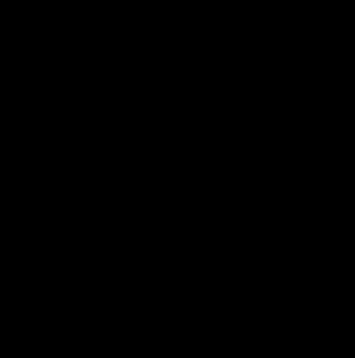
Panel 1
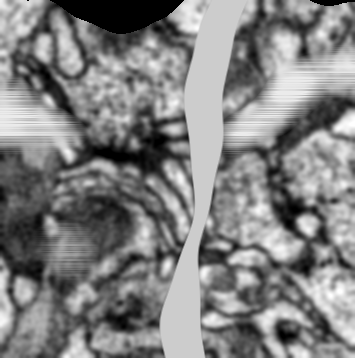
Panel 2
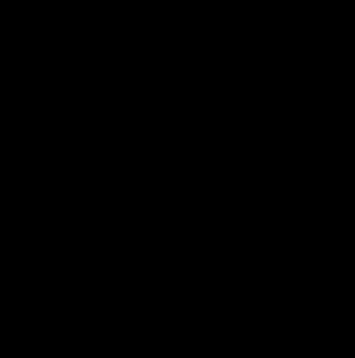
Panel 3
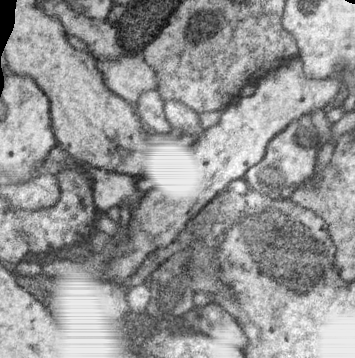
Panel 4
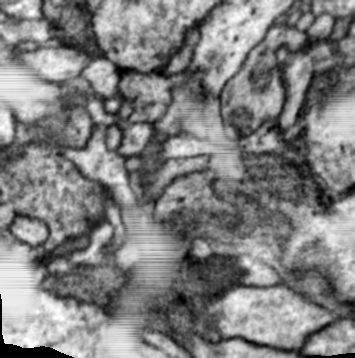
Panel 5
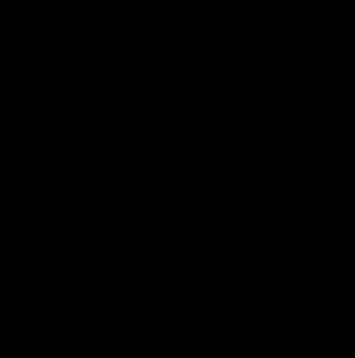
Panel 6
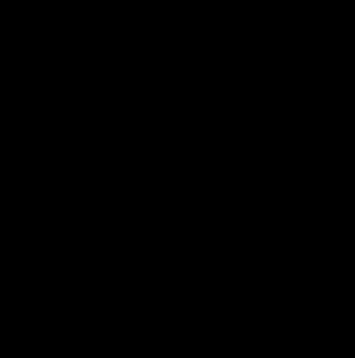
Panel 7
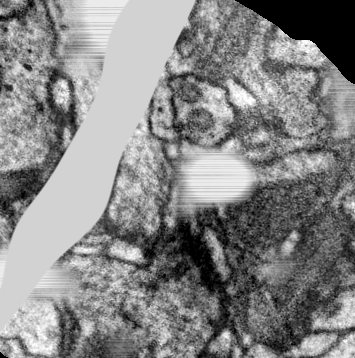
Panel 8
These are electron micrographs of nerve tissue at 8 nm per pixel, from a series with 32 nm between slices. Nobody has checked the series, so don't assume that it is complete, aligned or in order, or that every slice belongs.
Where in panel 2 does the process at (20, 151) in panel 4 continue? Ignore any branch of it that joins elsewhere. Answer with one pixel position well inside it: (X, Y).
(194, 9)

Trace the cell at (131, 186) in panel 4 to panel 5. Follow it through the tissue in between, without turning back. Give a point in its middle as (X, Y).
(93, 160)

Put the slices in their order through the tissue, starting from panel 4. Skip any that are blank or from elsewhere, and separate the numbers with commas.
4, 5, 2, 8

